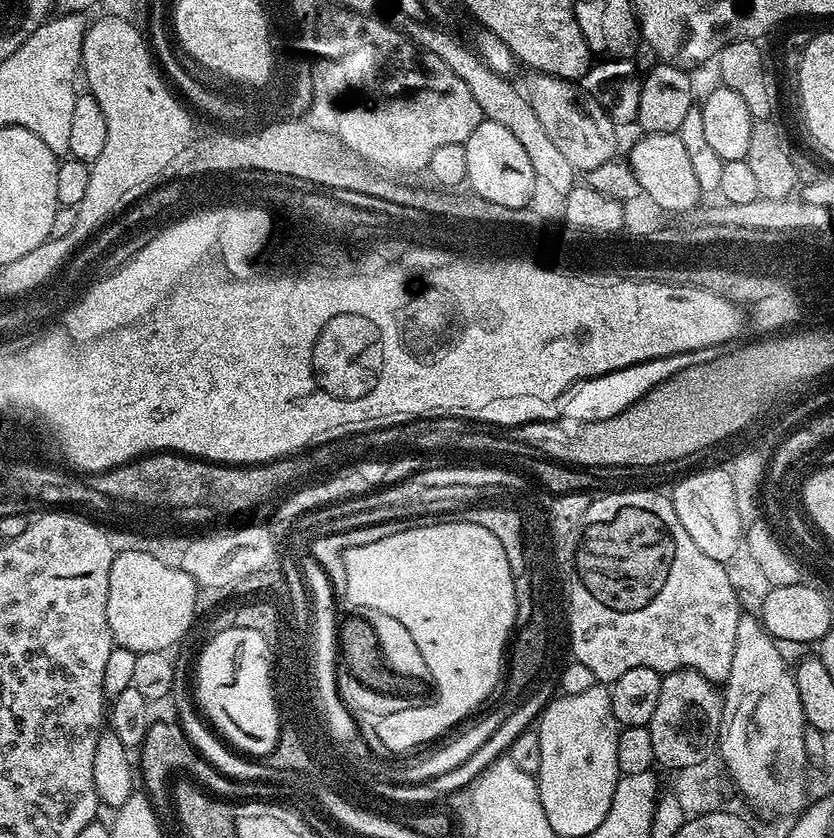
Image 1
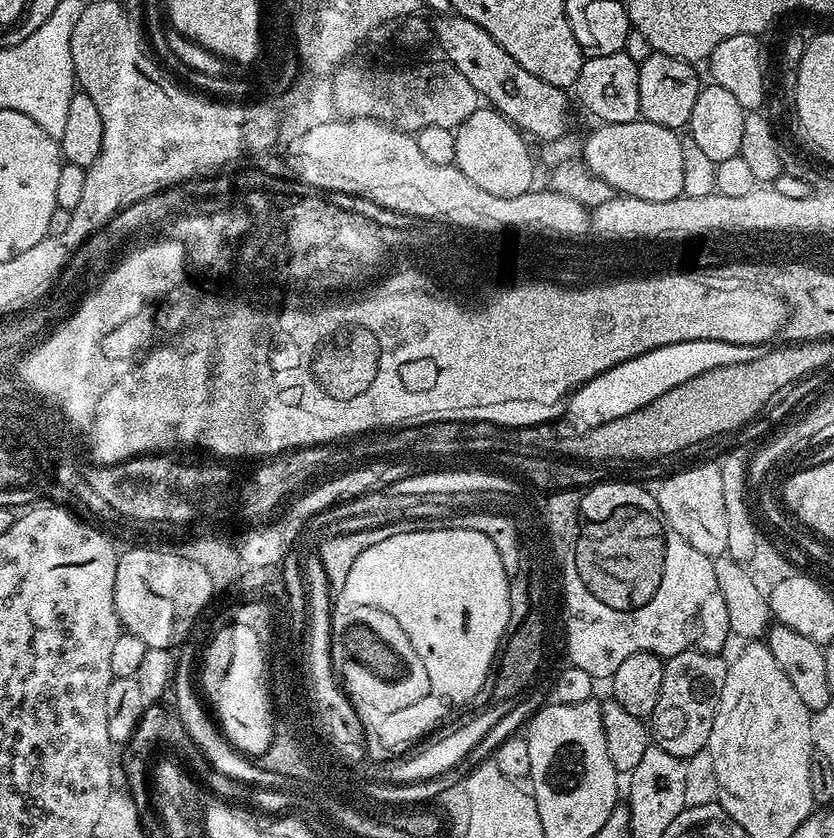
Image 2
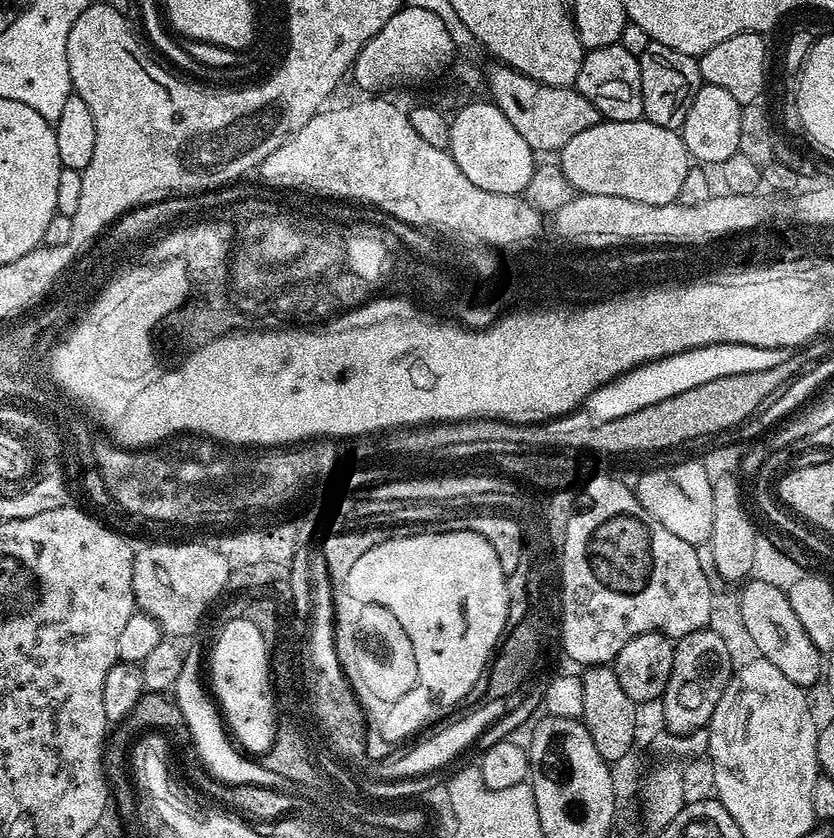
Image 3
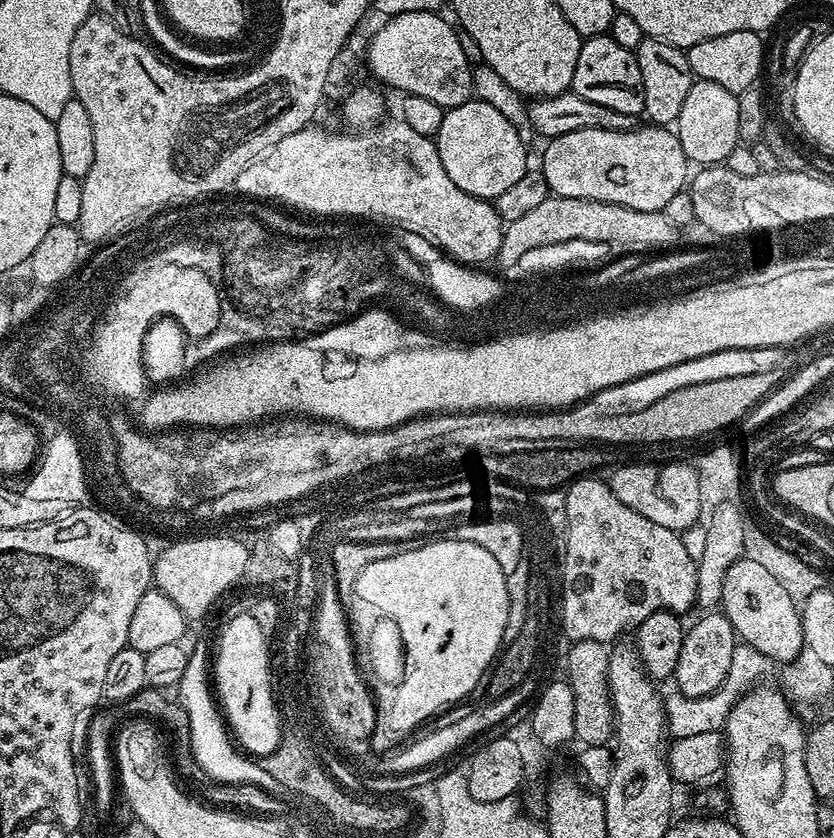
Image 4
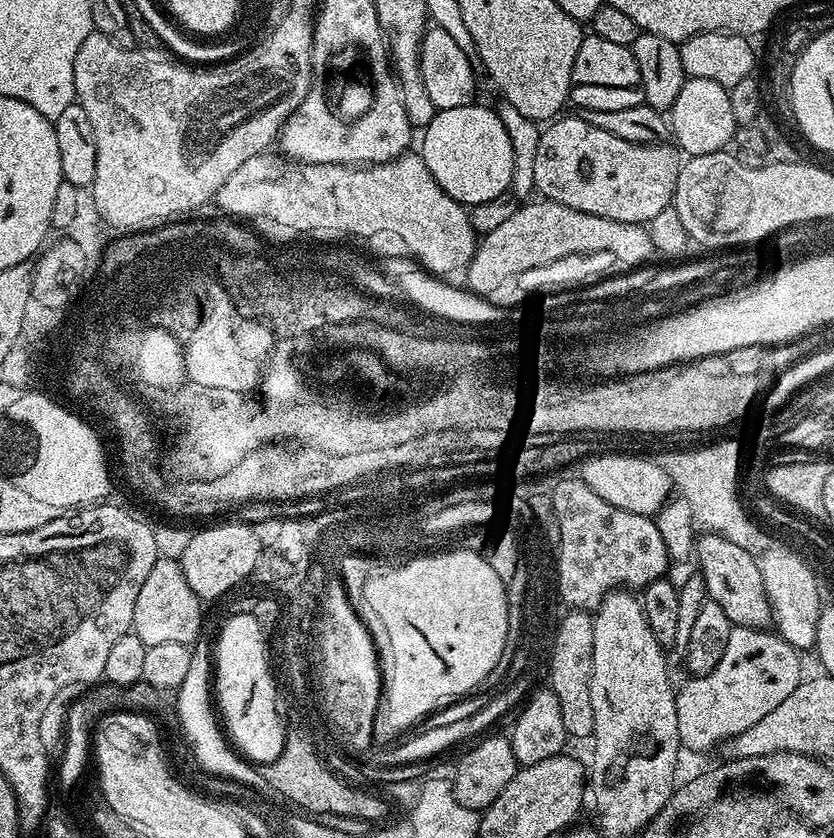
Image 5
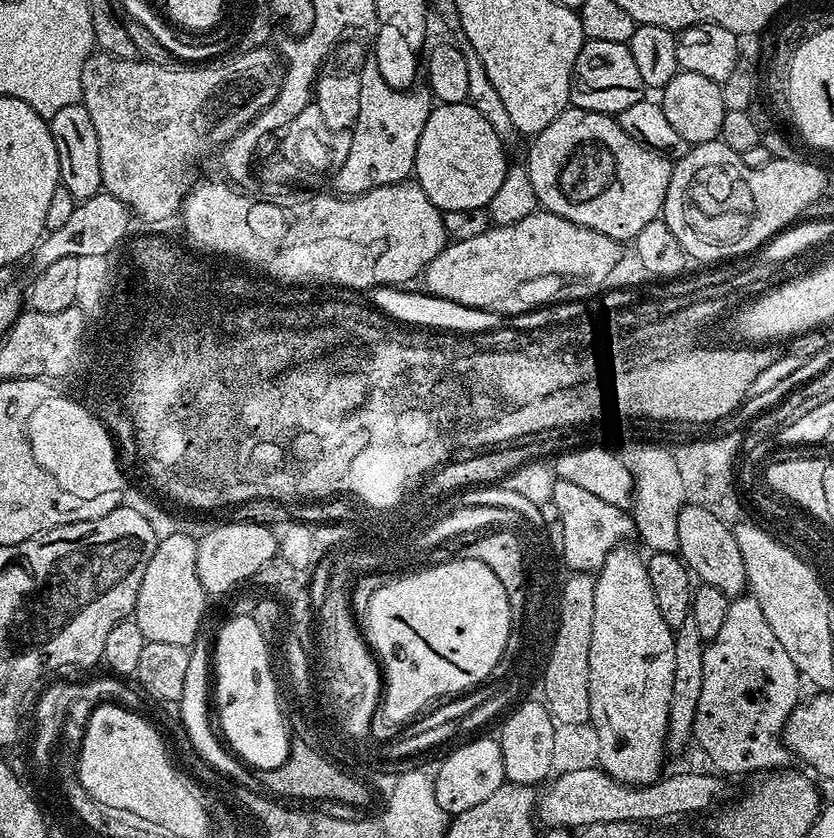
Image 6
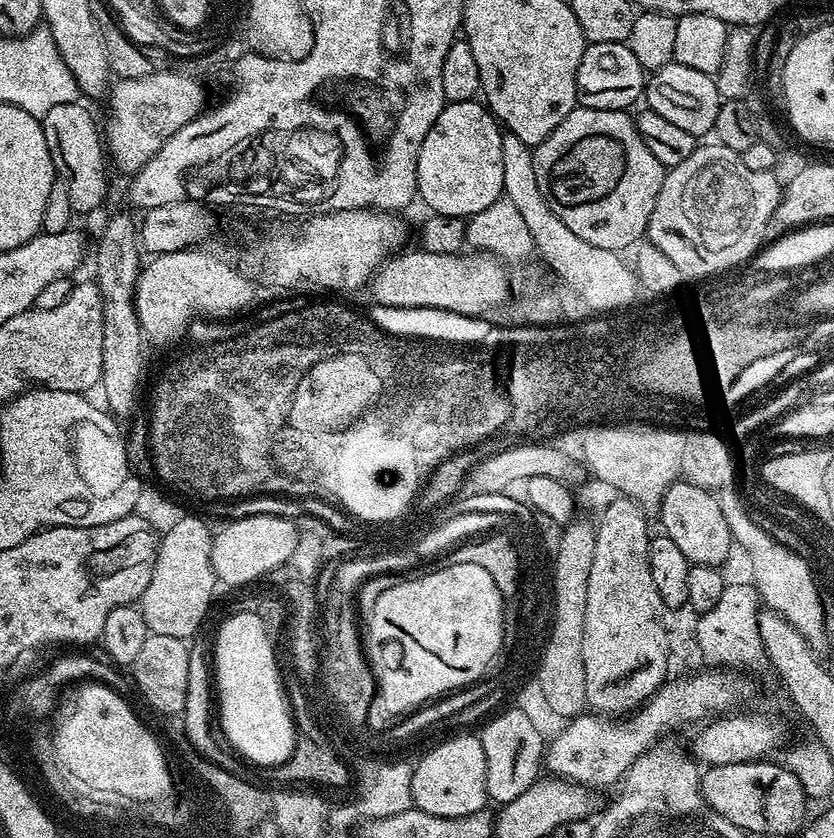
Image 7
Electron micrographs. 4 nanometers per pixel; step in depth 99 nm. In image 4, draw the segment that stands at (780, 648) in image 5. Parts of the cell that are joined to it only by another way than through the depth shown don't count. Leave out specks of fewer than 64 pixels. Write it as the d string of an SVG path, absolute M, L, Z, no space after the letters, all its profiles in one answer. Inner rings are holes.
M738 644L734 650L734 657L731 659L727 676L722 686L714 694L703 696L700 699L690 699L680 693L672 692L664 701L665 725L671 737L682 738L703 734L703 732L717 732L725 721L728 720L729 712L749 689L755 687L772 668L772 662L762 654L759 654L753 647L745 644Z

